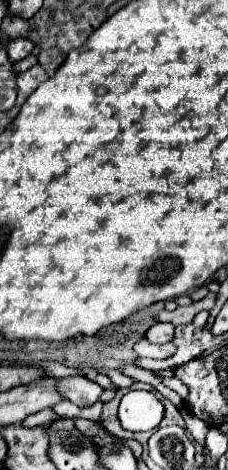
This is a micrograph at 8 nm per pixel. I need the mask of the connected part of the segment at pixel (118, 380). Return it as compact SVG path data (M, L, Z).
M102 369L99 371L99 373L107 375L111 379L113 384L118 388L130 387L130 385L134 383L132 379L130 379L129 377L126 377L125 375L120 373L120 371L115 369L113 370Z

